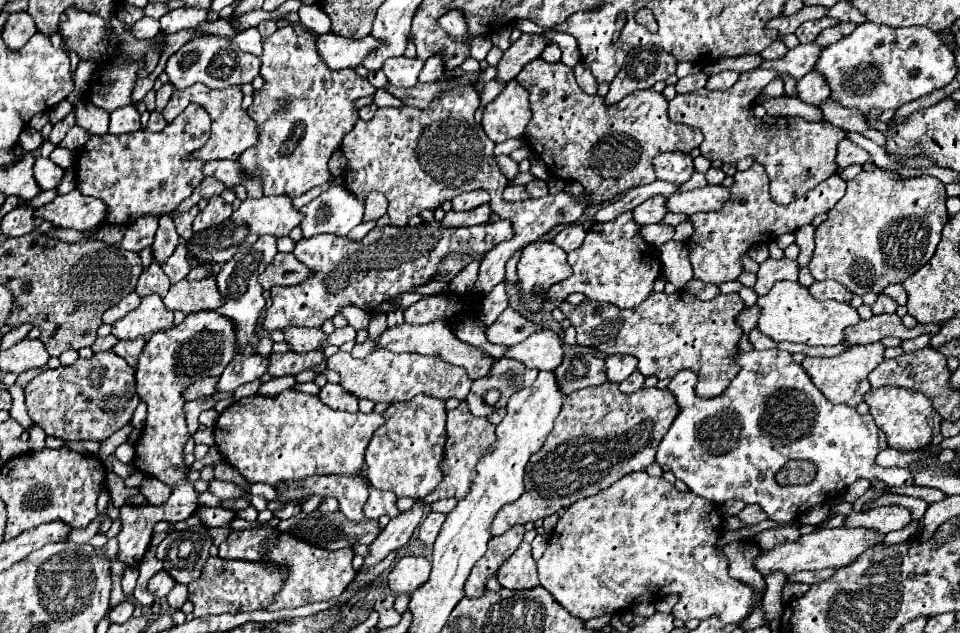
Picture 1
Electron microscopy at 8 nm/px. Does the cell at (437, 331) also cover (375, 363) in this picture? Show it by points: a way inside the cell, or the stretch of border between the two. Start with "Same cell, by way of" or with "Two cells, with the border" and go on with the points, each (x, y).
Two cells, with the border (351, 353), (354, 358), (364, 359), (372, 354), (372, 352), (384, 349), (393, 353), (416, 353), (424, 356), (438, 357), (448, 364), (457, 366)

